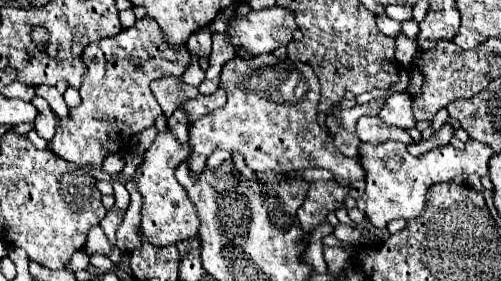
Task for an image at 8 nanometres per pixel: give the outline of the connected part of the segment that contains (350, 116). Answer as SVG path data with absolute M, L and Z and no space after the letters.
M374 100L374 102L362 104L362 106L354 106L350 110L336 110L332 114L328 114L328 118L326 118L328 134L332 136L336 148L344 156L354 158L356 150L360 146L360 138L356 134L358 118L364 114L380 114L382 108L384 108L384 100Z

